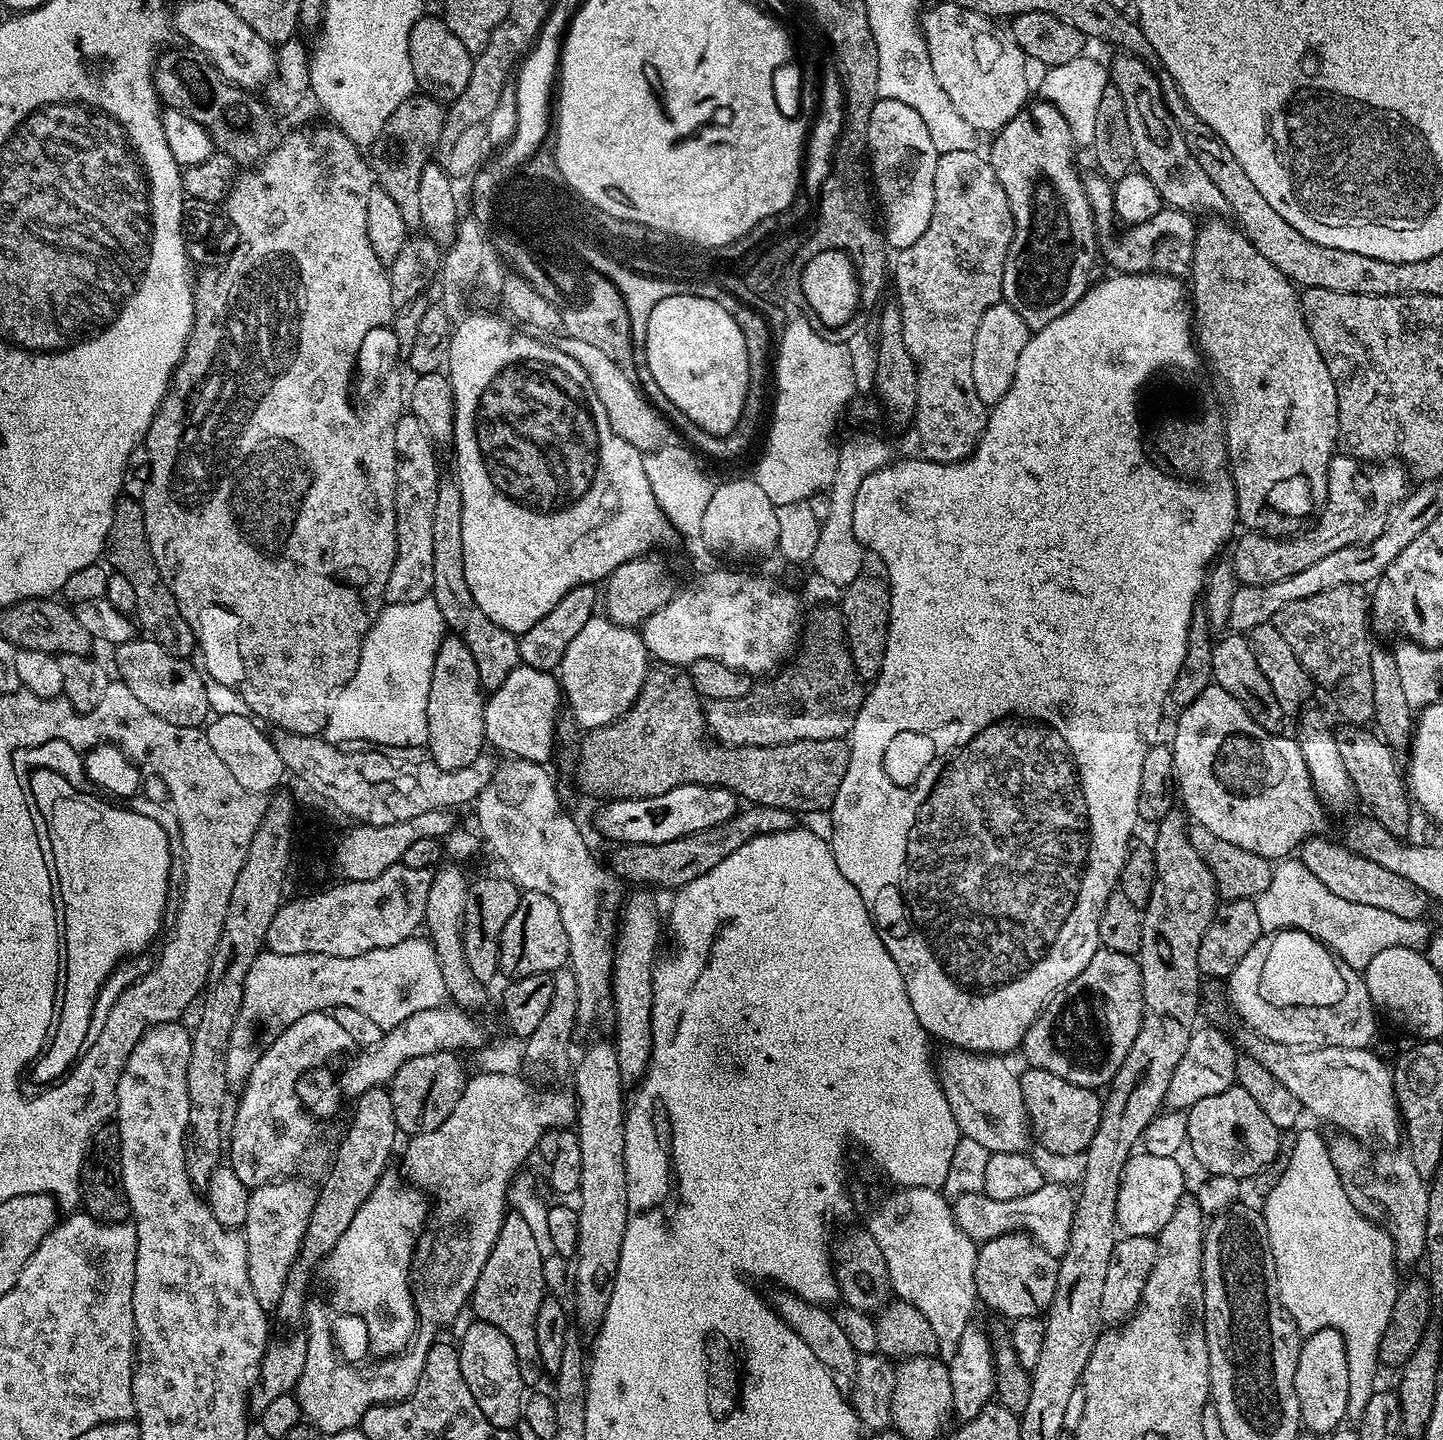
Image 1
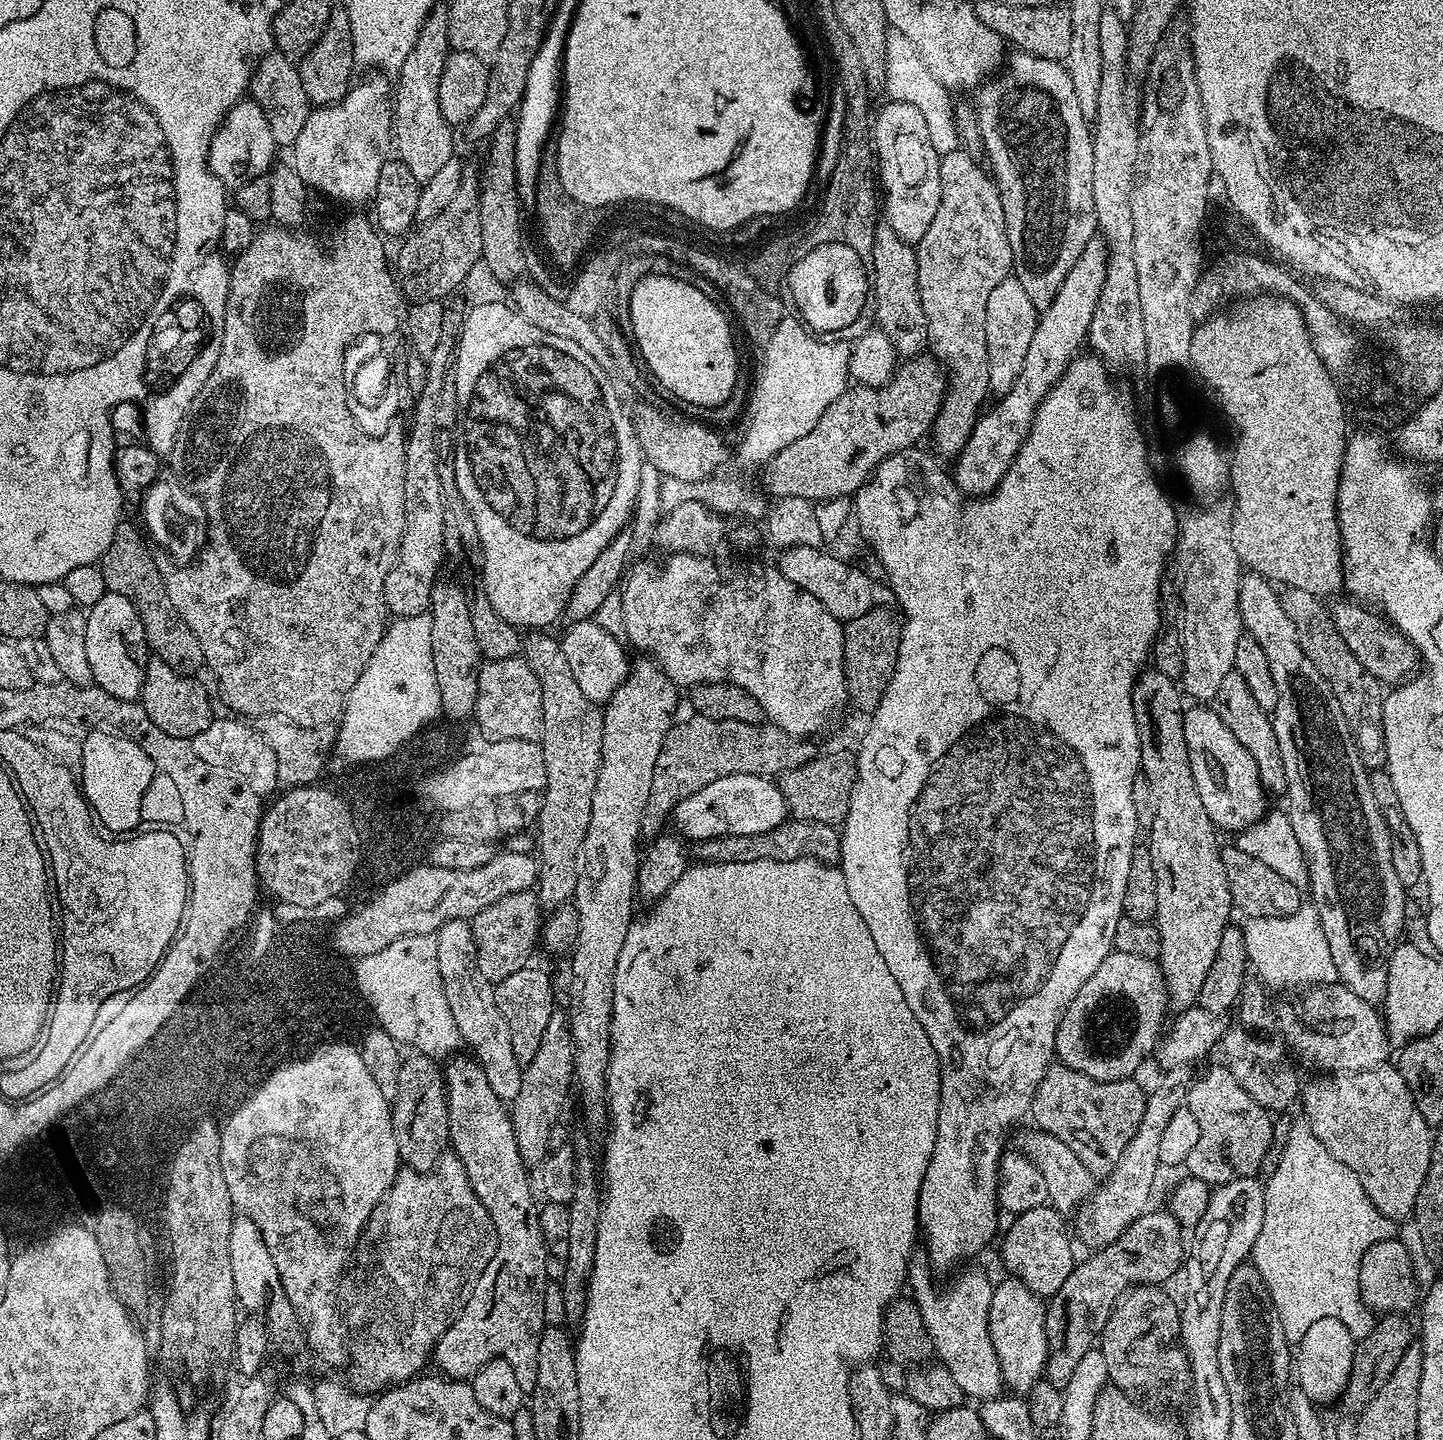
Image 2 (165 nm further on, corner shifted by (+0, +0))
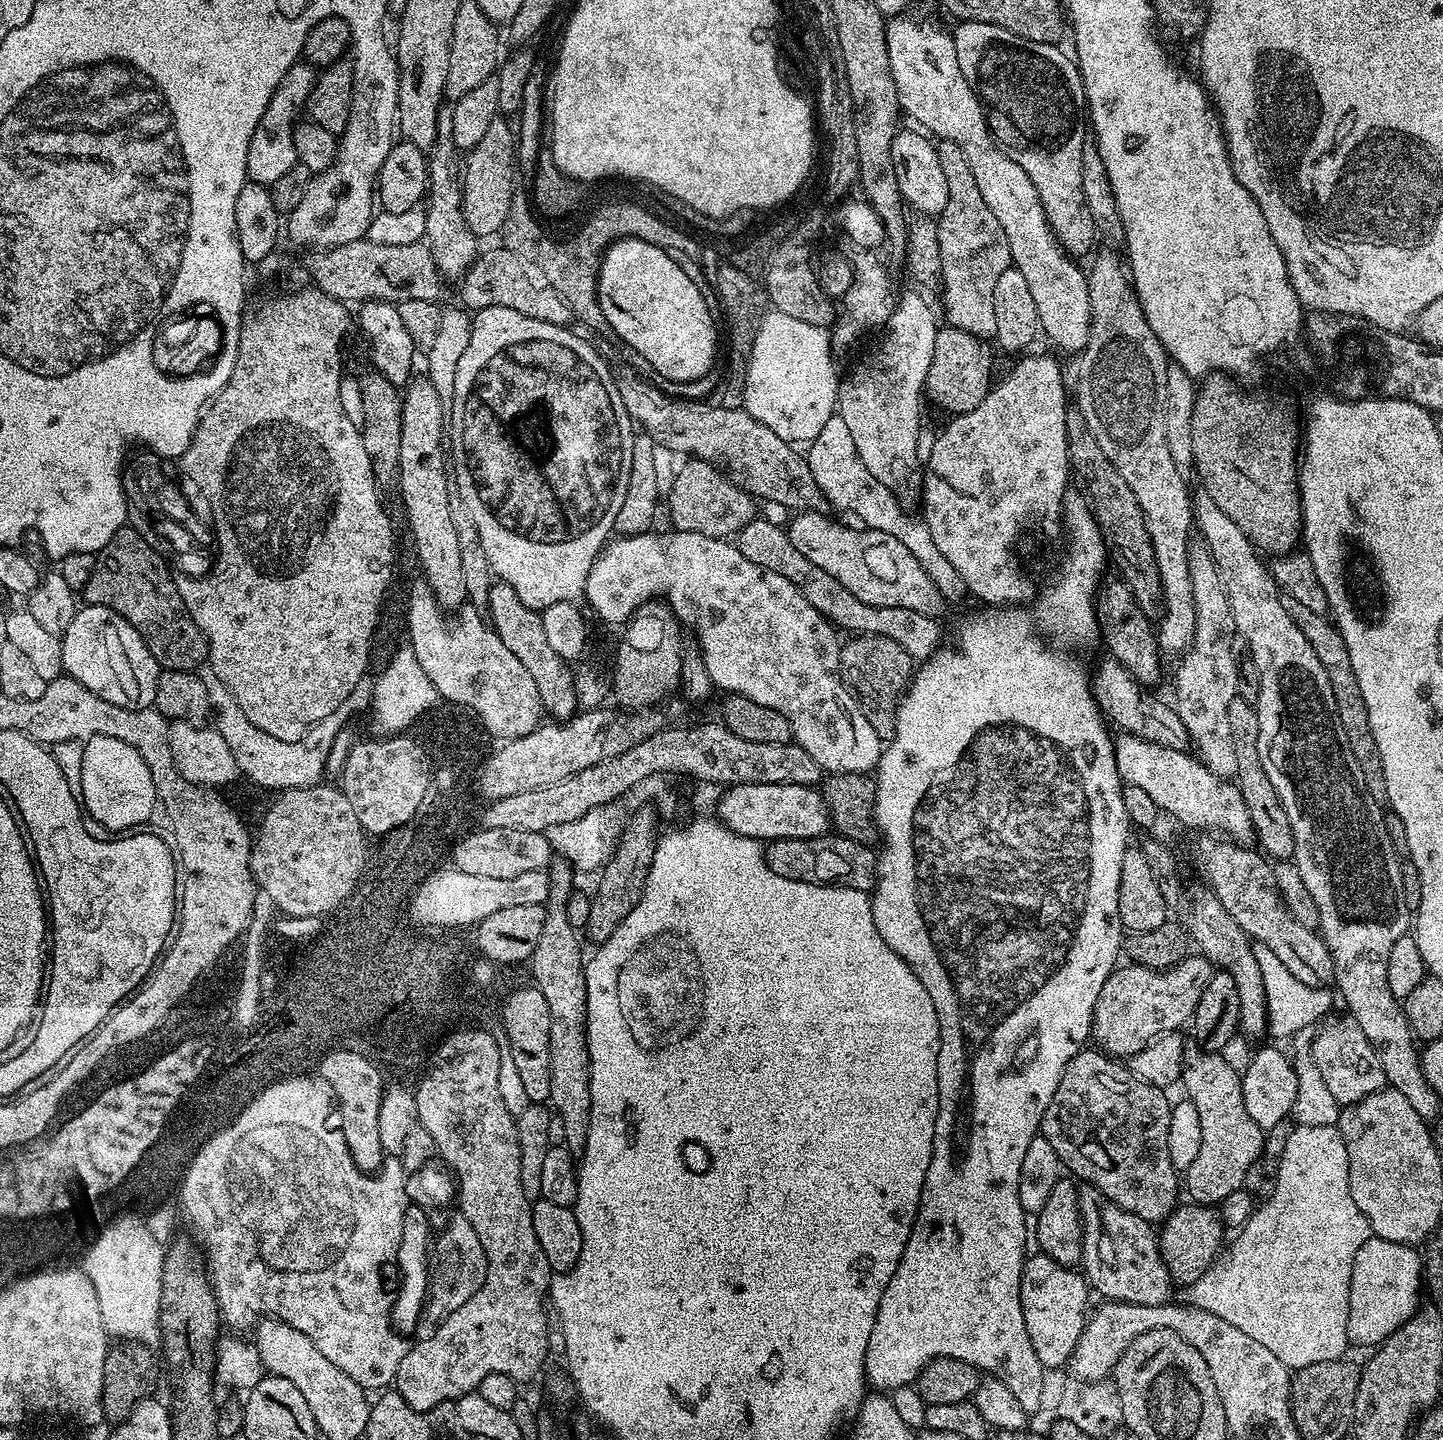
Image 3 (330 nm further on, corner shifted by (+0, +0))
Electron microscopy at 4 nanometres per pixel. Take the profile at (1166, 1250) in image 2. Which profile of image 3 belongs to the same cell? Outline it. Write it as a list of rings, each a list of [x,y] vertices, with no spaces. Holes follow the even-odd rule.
[[[1195,1202],[1187,1203],[1177,1206],[1168,1219],[1163,1221],[1158,1232],[1160,1257],[1173,1281],[1177,1285],[1184,1284],[1183,1286],[1190,1286],[1198,1282],[1198,1278],[1208,1275],[1221,1255],[1220,1243],[1224,1240],[1224,1232],[1226,1233],[1226,1225],[1215,1207]]]

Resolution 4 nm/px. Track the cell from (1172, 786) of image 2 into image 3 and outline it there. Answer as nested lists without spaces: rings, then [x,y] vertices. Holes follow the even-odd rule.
[[[1109,579],[1096,594],[1094,603],[1098,632],[1102,640],[1104,636],[1105,646],[1112,651],[1109,653],[1132,675],[1133,680],[1145,689],[1152,690],[1160,680],[1162,653],[1158,632],[1150,617],[1138,606],[1132,589],[1123,579],[1115,579],[1112,581]]]

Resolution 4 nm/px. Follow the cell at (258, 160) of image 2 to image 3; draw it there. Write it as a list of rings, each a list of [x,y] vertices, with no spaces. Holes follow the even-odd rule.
[[[298,62],[282,78],[280,88],[270,98],[258,126],[248,143],[246,150],[246,170],[248,180],[254,184],[270,186],[298,163],[295,152],[294,134],[298,123],[296,115],[307,105],[308,96],[314,90],[318,72],[307,62]]]

